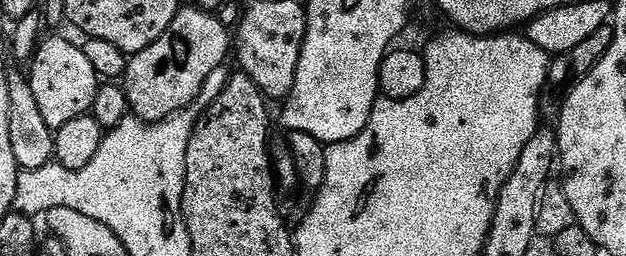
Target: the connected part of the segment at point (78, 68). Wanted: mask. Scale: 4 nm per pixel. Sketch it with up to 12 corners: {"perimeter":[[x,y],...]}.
{"perimeter":[[46,37],[29,64],[51,129],[90,113],[101,78],[78,43]]}

